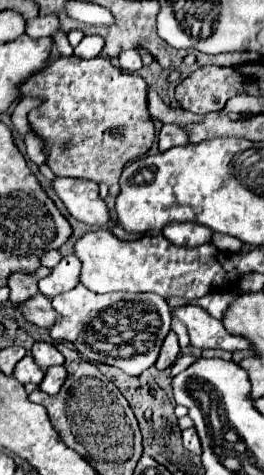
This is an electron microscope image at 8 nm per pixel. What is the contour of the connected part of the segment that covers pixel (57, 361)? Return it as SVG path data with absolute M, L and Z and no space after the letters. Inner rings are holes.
M36 341L30 349L34 361L38 367L42 367L44 371L52 365L62 365L64 363L64 355L52 345L52 343L44 343L44 341Z

